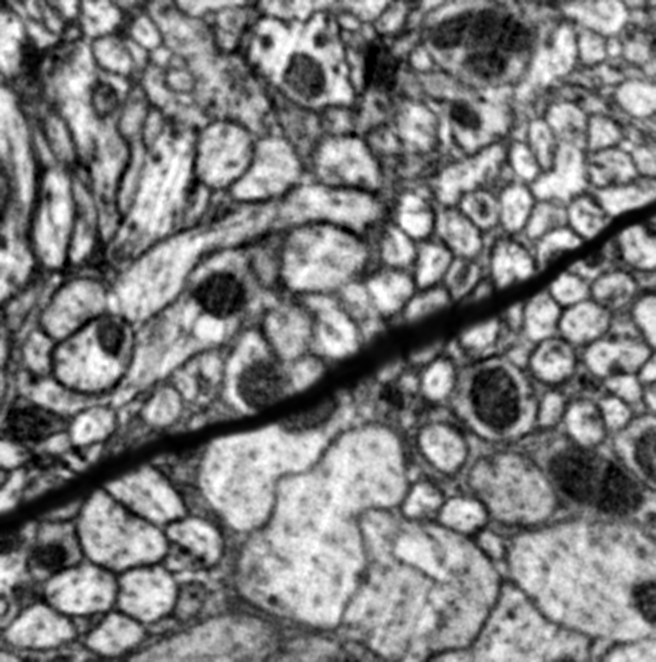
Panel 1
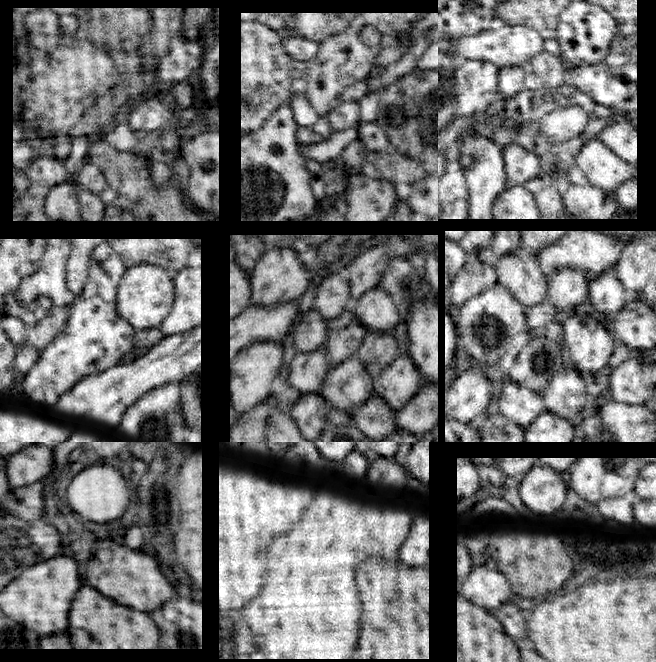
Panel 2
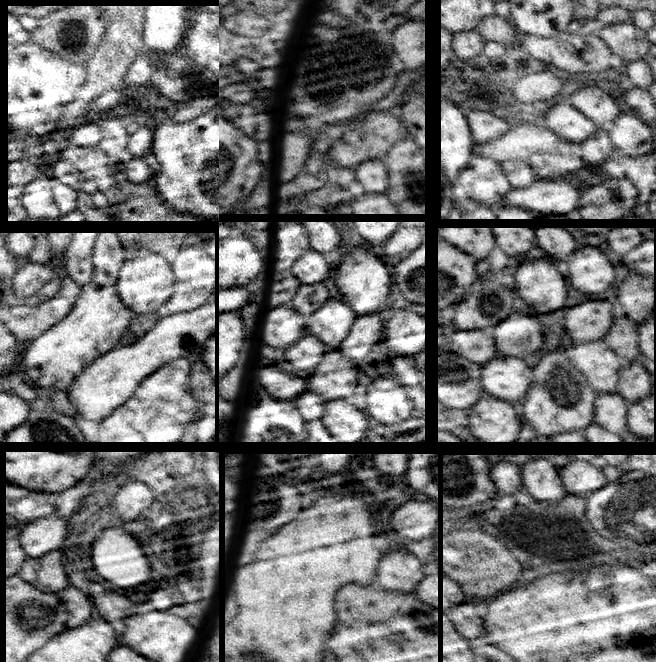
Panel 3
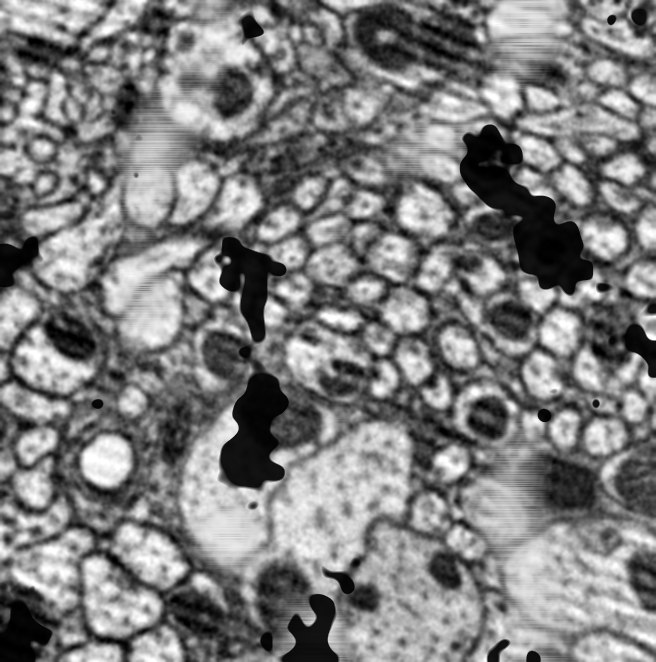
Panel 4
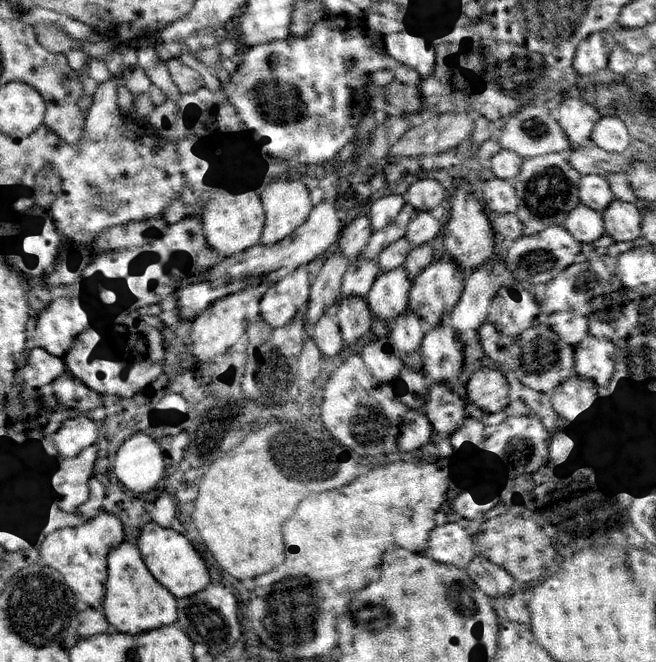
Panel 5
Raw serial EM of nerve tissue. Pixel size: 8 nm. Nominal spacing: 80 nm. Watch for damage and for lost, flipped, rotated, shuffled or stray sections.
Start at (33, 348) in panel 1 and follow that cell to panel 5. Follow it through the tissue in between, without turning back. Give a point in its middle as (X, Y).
(44, 368)

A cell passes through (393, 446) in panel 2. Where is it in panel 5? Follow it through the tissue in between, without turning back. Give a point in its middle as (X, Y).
(443, 353)

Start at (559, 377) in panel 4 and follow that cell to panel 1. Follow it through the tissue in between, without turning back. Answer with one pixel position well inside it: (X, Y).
(553, 359)

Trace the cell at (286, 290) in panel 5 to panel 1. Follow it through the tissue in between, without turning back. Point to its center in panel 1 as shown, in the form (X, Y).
(322, 254)

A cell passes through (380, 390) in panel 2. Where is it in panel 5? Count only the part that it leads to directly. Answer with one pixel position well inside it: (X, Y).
(436, 290)

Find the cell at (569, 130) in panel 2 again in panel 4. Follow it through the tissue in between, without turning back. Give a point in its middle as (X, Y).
(609, 73)

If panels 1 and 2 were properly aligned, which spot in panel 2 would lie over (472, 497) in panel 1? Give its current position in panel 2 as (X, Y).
(495, 567)

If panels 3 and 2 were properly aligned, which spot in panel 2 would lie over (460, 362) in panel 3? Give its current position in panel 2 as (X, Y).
(505, 418)

